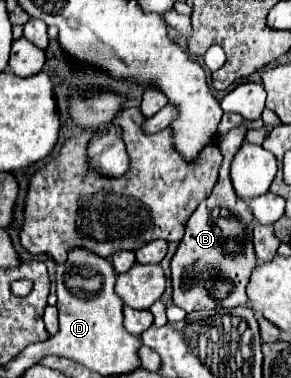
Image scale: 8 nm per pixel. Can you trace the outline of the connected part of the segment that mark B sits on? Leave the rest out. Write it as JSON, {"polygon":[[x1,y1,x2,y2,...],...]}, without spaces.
{"polygon":[[233,128,225,136,219,138,219,148,223,152,223,164,219,168,219,180,217,180,211,196,207,196,207,200,203,200,203,204,199,204,195,208,195,212,191,214,191,218,187,220,185,236,183,236,175,256,171,260,173,304,183,308,185,312,193,312,193,310,201,310,201,308,209,308,209,310,235,308,235,306,247,304,245,288,249,284,249,276,251,276,253,268,257,266,255,250,253,250,253,244,251,244,253,214,251,214,251,208,235,194,231,178,229,178,229,164,231,164,235,152,241,148,243,140,245,140,245,128]]}

